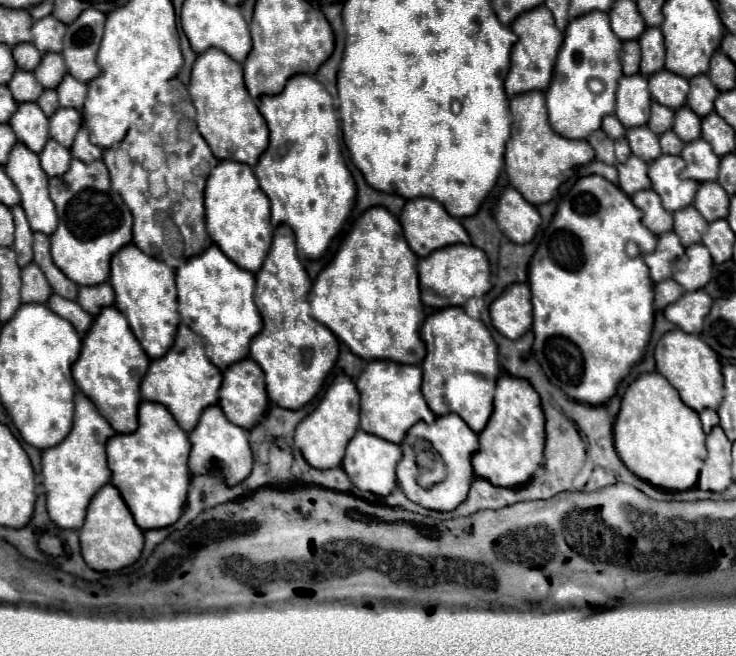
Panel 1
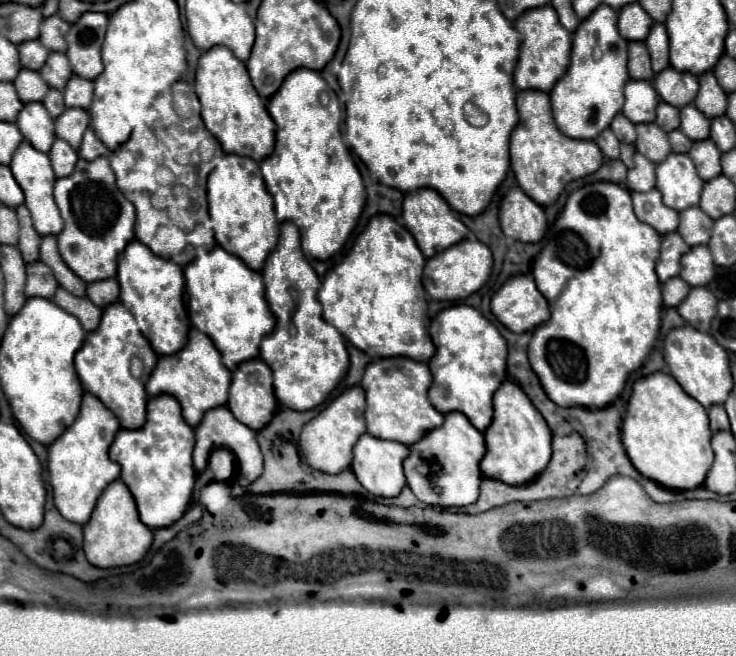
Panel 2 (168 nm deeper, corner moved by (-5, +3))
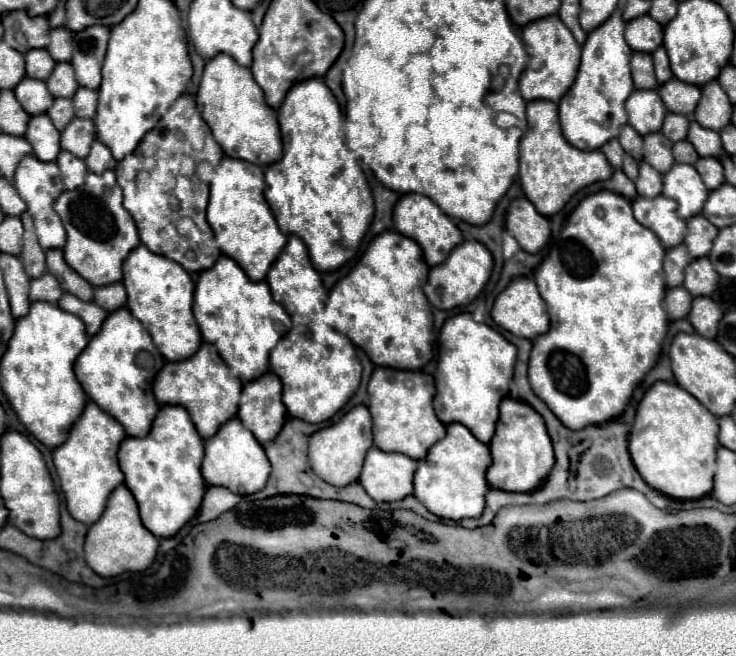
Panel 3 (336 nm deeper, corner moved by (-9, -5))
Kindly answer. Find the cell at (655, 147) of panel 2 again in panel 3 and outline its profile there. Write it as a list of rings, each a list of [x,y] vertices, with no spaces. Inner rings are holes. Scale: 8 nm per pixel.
[[[660,131],[658,133],[648,133],[644,137],[644,161],[650,163],[656,171],[666,173],[672,163],[672,141],[666,139]]]

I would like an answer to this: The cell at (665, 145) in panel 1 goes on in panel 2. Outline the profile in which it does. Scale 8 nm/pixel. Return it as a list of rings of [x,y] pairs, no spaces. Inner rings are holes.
[[[680,129],[670,131],[668,137],[670,137],[670,145],[672,145],[672,151],[674,151],[674,153],[688,153],[688,151],[690,151],[692,141],[690,141]]]

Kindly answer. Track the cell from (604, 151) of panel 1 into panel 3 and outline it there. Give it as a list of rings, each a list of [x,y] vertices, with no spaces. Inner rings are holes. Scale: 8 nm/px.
[[[610,139],[610,141],[602,147],[602,153],[608,157],[608,161],[610,161],[610,165],[612,165],[612,167],[616,167],[616,169],[620,169],[620,167],[622,167],[624,149],[620,147],[618,139]]]

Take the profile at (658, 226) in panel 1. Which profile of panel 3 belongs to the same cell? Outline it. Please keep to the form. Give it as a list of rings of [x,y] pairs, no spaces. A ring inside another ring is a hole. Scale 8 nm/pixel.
[[[636,197],[632,201],[634,217],[640,225],[652,229],[666,249],[680,245],[686,235],[686,221],[676,215],[676,205],[668,197]]]

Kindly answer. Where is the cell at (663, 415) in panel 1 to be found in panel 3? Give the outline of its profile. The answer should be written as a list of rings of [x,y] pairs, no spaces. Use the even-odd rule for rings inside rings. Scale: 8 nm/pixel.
[[[656,381],[642,397],[628,451],[642,479],[672,499],[700,499],[712,491],[718,449],[718,419],[680,385]]]

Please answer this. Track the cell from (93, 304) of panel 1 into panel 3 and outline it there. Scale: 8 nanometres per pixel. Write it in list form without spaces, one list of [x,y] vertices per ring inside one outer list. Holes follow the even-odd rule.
[[[114,283],[114,285],[104,285],[104,287],[96,287],[94,289],[94,303],[100,305],[102,309],[116,311],[120,307],[126,305],[126,289],[122,283]]]

